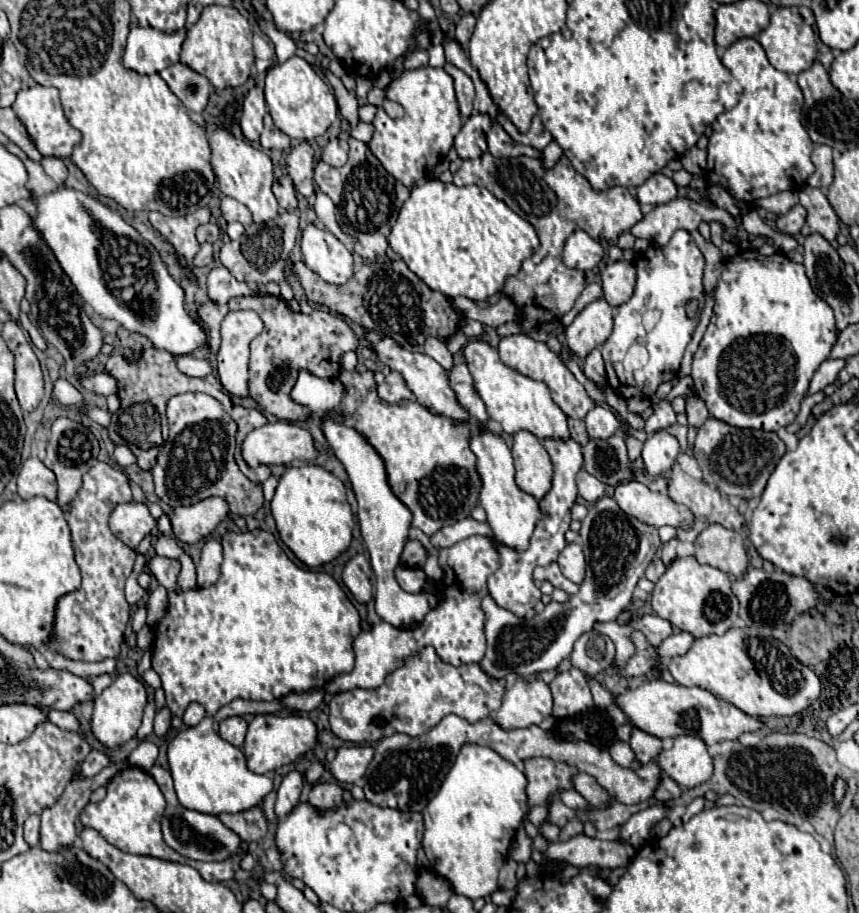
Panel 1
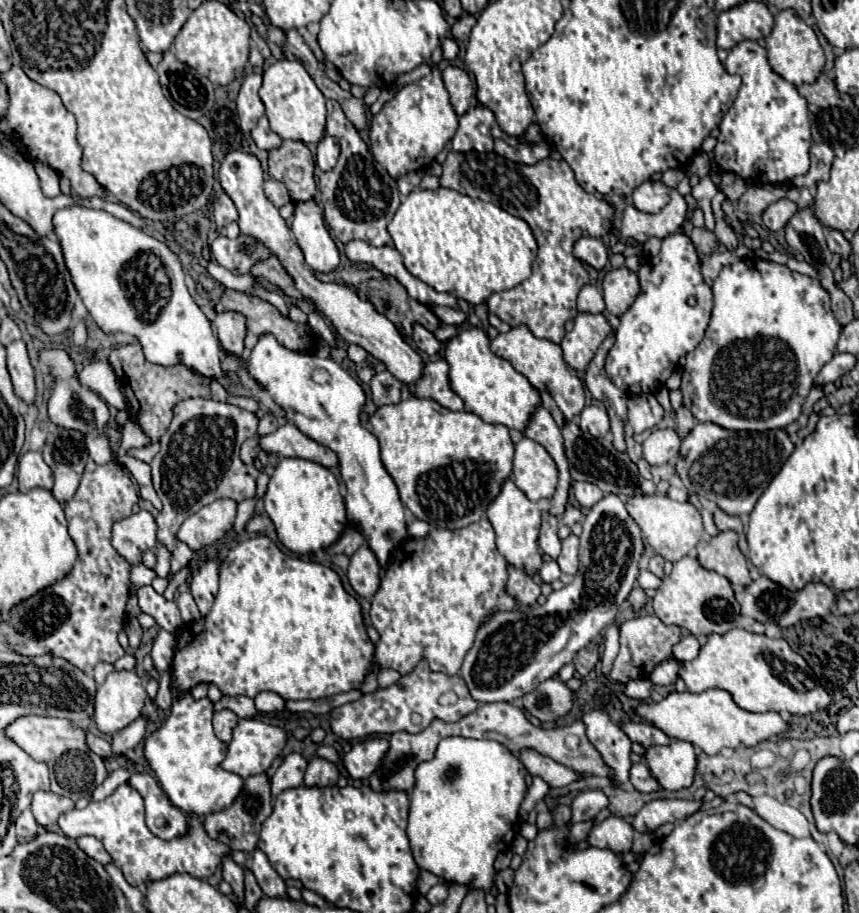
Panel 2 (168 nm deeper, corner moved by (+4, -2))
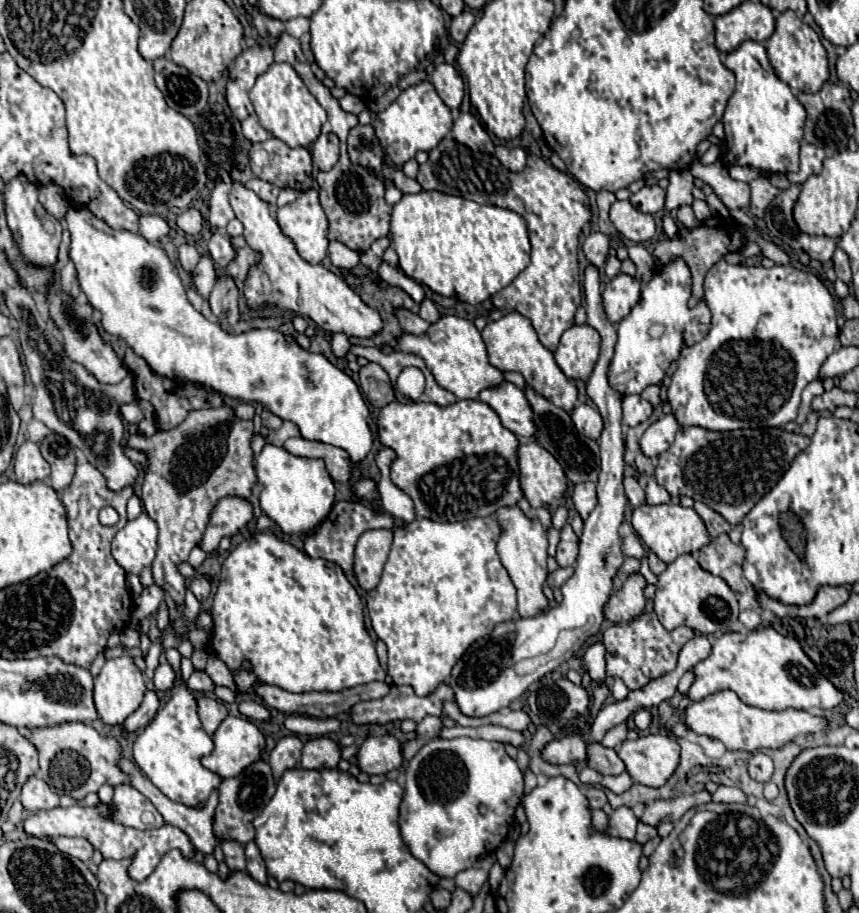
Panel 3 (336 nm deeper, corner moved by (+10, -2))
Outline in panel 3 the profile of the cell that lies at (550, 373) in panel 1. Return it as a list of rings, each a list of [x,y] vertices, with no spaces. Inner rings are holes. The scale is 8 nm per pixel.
[[[509,312],[503,314],[499,320],[489,322],[485,326],[485,330],[481,332],[485,346],[487,346],[487,354],[489,354],[489,362],[503,370],[503,372],[519,372],[525,376],[525,382],[539,392],[541,396],[545,396],[547,400],[551,400],[555,406],[563,408],[565,412],[571,412],[577,404],[577,388],[575,384],[561,372],[561,368],[557,366],[553,354],[539,342],[537,332],[533,330],[531,322],[521,316],[519,312]]]

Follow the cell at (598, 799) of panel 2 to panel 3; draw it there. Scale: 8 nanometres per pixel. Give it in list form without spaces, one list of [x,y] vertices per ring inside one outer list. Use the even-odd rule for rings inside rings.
[[[595,786],[589,788],[589,790],[587,790],[587,802],[589,802],[589,808],[591,808],[591,810],[603,808],[603,804],[607,802],[603,788],[595,788]]]

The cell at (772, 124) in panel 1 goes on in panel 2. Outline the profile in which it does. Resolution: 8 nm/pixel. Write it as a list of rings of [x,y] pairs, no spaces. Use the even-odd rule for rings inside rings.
[[[743,40],[741,44],[729,50],[725,60],[725,68],[729,74],[739,74],[743,84],[739,94],[725,114],[723,122],[719,124],[719,138],[715,146],[715,160],[725,172],[735,172],[743,180],[751,180],[755,184],[783,184],[795,176],[803,176],[809,170],[809,146],[811,146],[811,132],[809,132],[809,118],[807,118],[807,104],[805,98],[797,92],[793,84],[783,80],[767,62],[765,48],[759,46],[755,40]]]

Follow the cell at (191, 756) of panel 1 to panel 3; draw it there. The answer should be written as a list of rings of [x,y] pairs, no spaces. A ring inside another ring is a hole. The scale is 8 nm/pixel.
[[[181,658],[181,684],[171,688],[167,704],[157,712],[151,724],[139,732],[133,744],[133,758],[135,764],[141,768],[141,772],[169,800],[195,808],[209,798],[209,794],[221,784],[223,778],[201,764],[201,758],[213,752],[213,740],[207,732],[203,732],[197,714],[197,698],[187,688],[187,680],[191,674],[193,674],[191,658]]]

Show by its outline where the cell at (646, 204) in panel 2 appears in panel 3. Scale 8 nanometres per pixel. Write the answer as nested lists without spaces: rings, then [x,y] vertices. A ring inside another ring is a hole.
[[[643,186],[631,196],[631,204],[639,208],[639,212],[655,214],[665,204],[665,190],[661,186]]]

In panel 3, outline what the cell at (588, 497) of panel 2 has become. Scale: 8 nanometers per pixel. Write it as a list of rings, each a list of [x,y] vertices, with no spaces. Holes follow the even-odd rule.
[[[583,482],[583,484],[577,484],[573,488],[573,494],[571,494],[573,502],[575,502],[575,508],[579,512],[579,516],[585,520],[589,516],[589,512],[595,508],[597,504],[597,492],[595,492],[595,484],[593,482]]]

